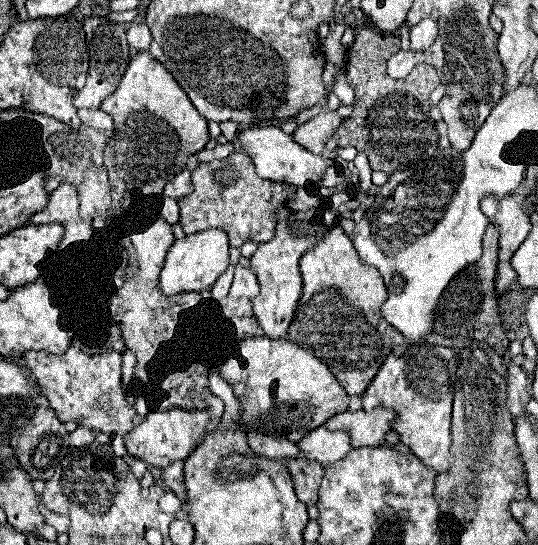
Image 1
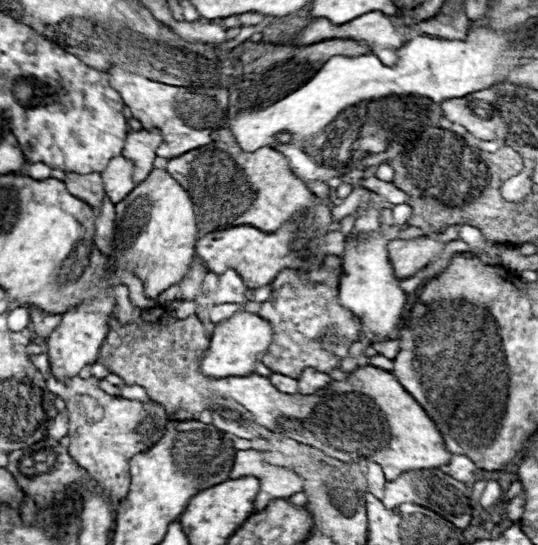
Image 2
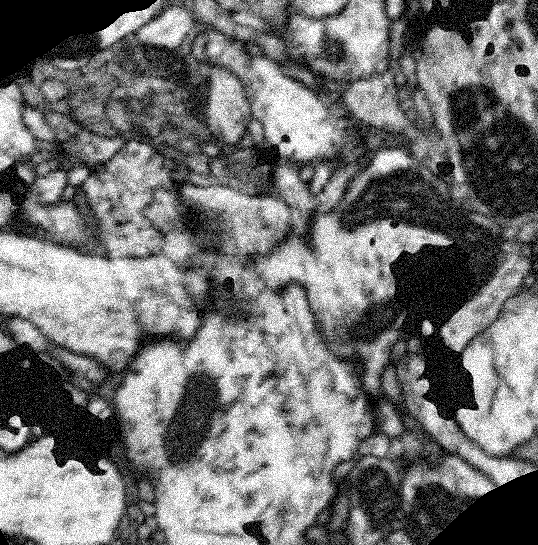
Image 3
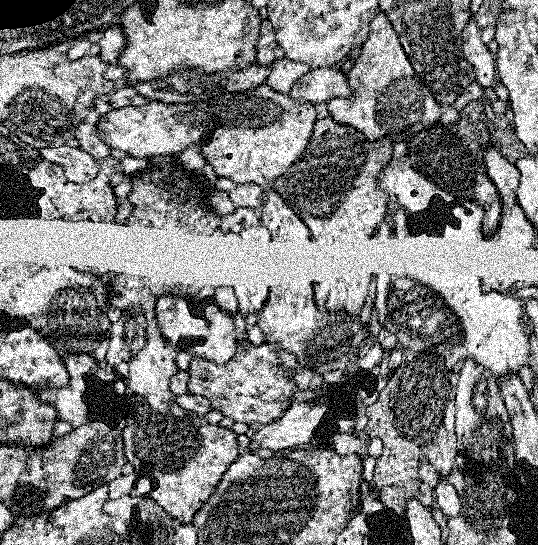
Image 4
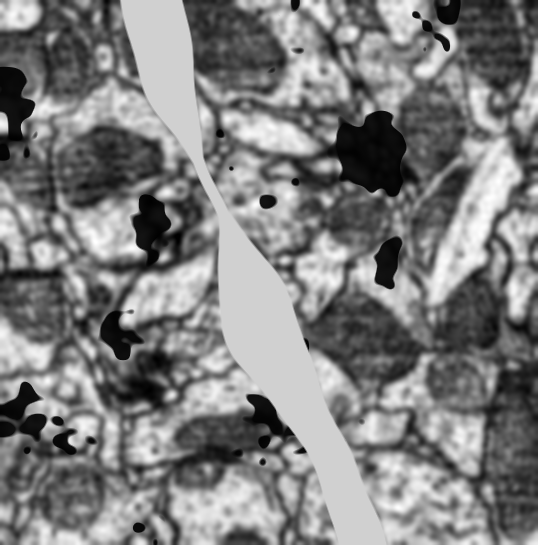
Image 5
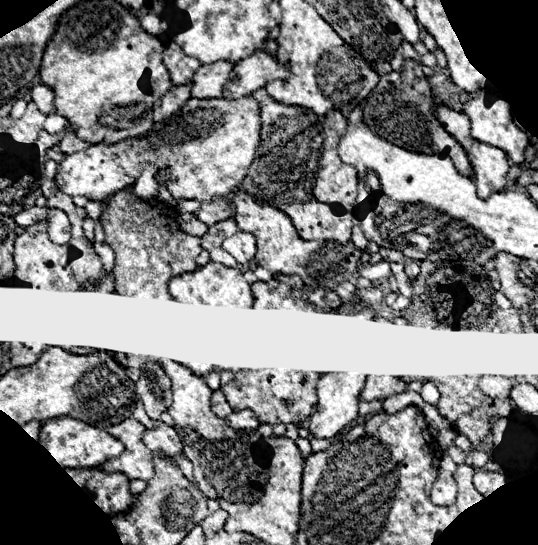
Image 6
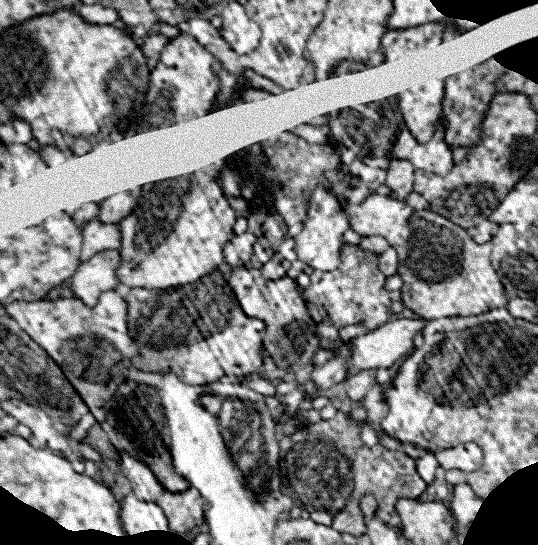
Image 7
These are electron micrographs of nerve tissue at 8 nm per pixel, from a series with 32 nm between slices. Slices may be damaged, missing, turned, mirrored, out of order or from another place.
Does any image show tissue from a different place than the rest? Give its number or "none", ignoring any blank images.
3

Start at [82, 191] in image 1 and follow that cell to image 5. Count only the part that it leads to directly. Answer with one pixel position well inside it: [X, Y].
[47, 252]

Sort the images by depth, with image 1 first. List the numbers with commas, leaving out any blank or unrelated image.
1, 2, 6, 4, 7, 5

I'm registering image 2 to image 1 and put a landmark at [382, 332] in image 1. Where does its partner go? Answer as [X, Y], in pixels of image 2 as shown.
[228, 150]

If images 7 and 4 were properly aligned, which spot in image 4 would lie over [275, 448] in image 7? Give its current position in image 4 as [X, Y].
[415, 342]

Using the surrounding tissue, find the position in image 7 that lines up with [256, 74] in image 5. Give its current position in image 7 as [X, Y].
[438, 370]

